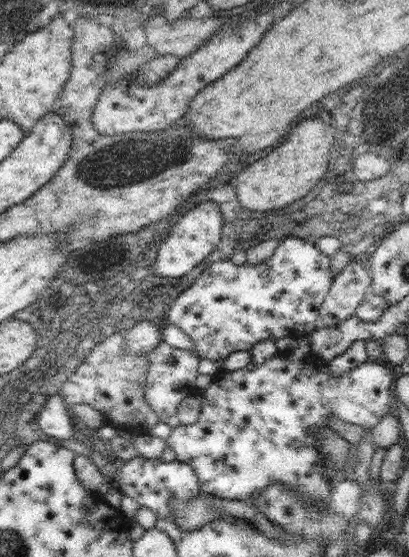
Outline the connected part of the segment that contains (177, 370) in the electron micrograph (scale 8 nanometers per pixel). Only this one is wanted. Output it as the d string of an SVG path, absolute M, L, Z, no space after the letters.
M162 339L147 355L147 360L149 364L143 394L166 428L166 421L172 416L177 416L182 400L196 387L196 377L199 376L198 362L201 358L192 350L171 347Z

